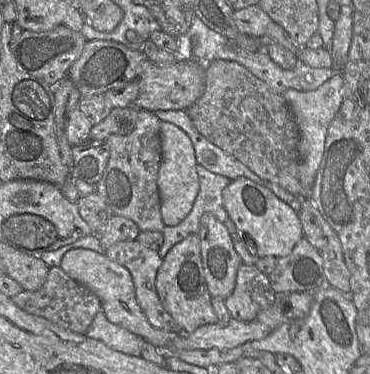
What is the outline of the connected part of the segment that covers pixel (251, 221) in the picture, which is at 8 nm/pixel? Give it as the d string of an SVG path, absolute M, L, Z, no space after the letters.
M248 178L235 179L223 190L223 204L236 228L254 240L257 248L256 256L259 259L268 256L286 257L304 238L298 213L271 190Z

